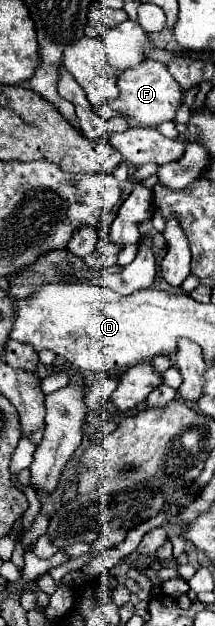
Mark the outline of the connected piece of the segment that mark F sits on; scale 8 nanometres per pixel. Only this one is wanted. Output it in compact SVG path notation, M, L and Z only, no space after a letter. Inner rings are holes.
M147 61L147 65L139 65L139 69L127 69L127 73L119 75L117 85L121 89L119 101L111 101L109 105L115 105L115 109L119 109L121 115L133 119L137 125L157 127L163 121L173 121L177 109L181 107L183 89L171 77L167 65L159 61Z

